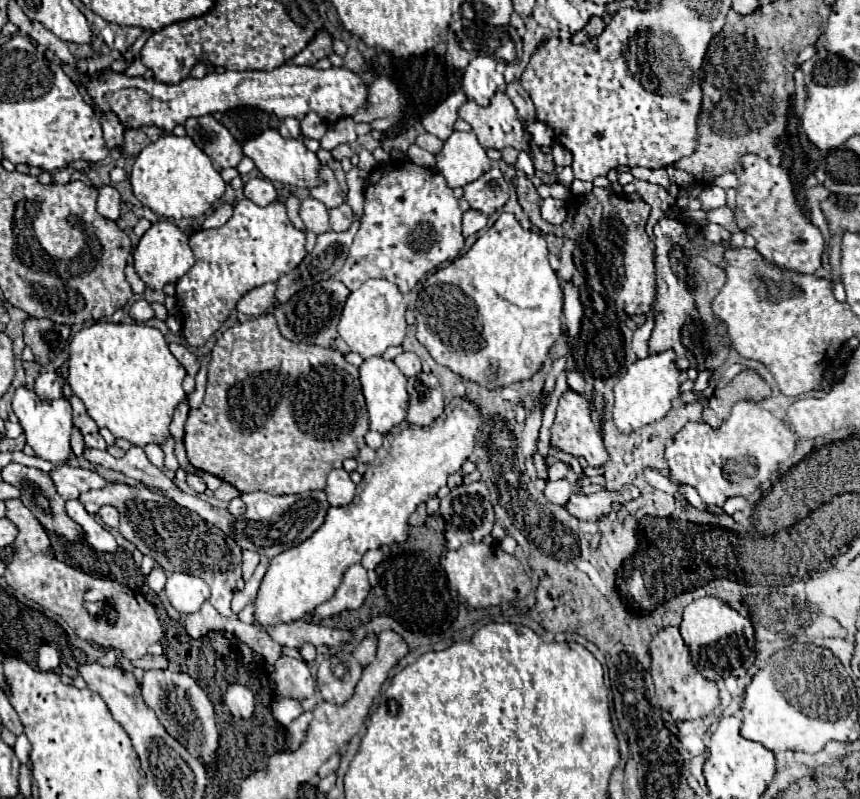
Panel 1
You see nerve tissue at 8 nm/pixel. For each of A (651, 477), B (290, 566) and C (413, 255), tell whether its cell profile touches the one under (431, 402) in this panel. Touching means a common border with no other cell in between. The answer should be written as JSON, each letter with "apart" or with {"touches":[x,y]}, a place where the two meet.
{"A":"apart","B":{"touches":[430,423]},"C":"apart"}

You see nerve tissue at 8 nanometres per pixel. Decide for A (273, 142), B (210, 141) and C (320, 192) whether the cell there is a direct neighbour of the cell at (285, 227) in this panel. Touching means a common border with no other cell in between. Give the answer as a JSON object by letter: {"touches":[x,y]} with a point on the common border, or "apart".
{"A":"apart","B":"apart","C":"apart"}

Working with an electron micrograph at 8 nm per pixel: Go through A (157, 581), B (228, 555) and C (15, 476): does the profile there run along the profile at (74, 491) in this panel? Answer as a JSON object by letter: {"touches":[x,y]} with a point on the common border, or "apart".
{"A":"apart","B":{"touches":[93,488]},"C":{"touches":[53,483]}}

